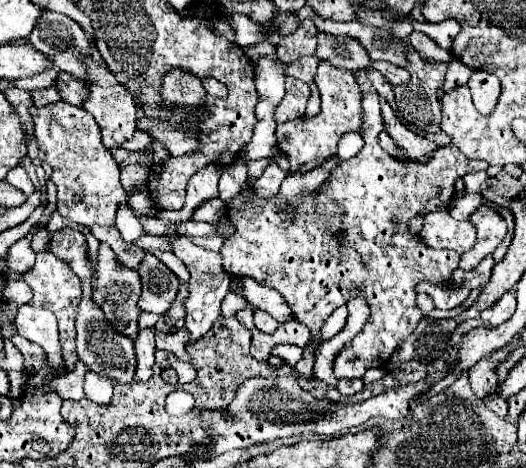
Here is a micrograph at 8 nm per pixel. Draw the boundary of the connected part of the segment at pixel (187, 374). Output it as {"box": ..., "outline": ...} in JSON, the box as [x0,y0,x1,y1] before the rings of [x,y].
{"box":[167,352,193,384],"outline":[[[169,352],[167,356],[167,362],[173,366],[173,370],[177,372],[179,376],[179,384],[185,384],[185,382],[191,382],[193,380],[193,366],[189,366],[189,362],[183,362],[181,358],[177,358],[173,352]]]}

